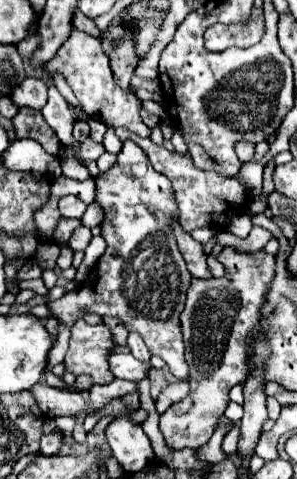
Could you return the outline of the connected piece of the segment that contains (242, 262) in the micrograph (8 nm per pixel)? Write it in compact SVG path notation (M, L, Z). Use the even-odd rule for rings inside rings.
M223 248L217 260L225 266L227 274L213 280L191 280L185 310L181 312L185 358L191 368L191 392L161 414L159 428L163 432L165 444L171 450L197 450L209 442L211 434L215 432L217 418L223 416L227 408L229 390L235 384L245 382L249 358L247 340L253 334L253 326L259 324L261 308L275 278L275 258L249 258L249 254L239 254L233 248ZM257 272L261 274L257 276ZM257 280L263 282L257 284ZM257 286L263 286L265 290L257 290Z

